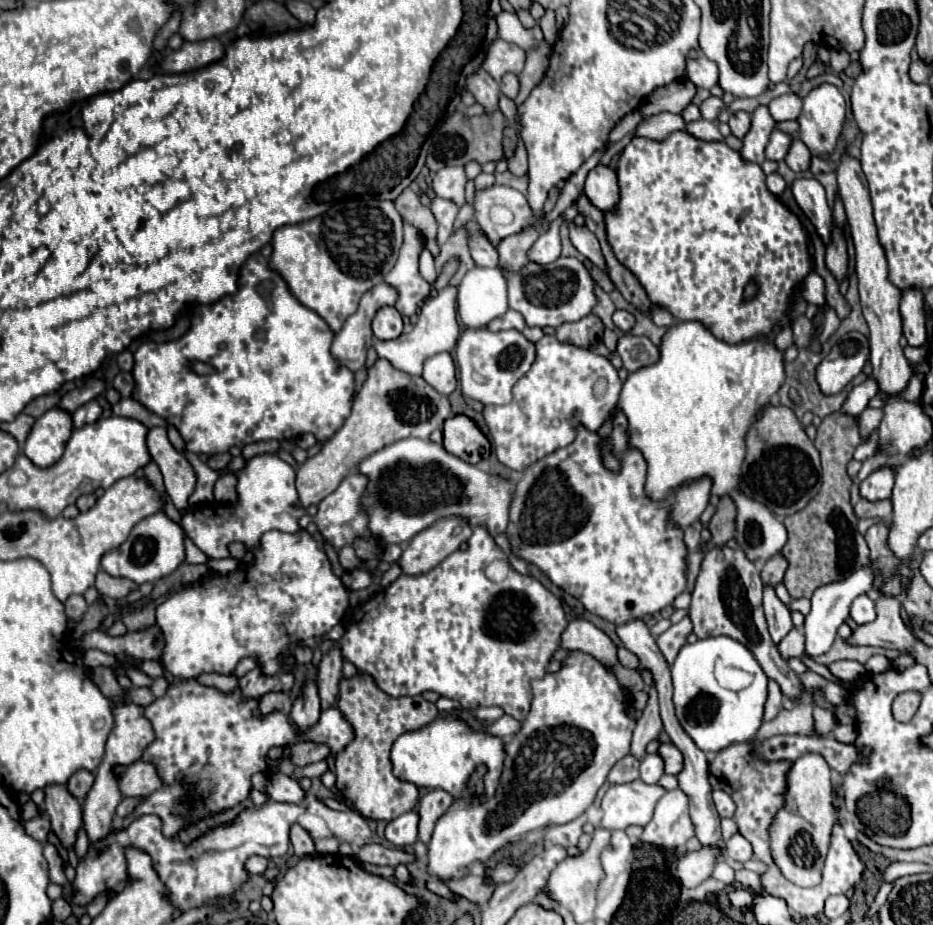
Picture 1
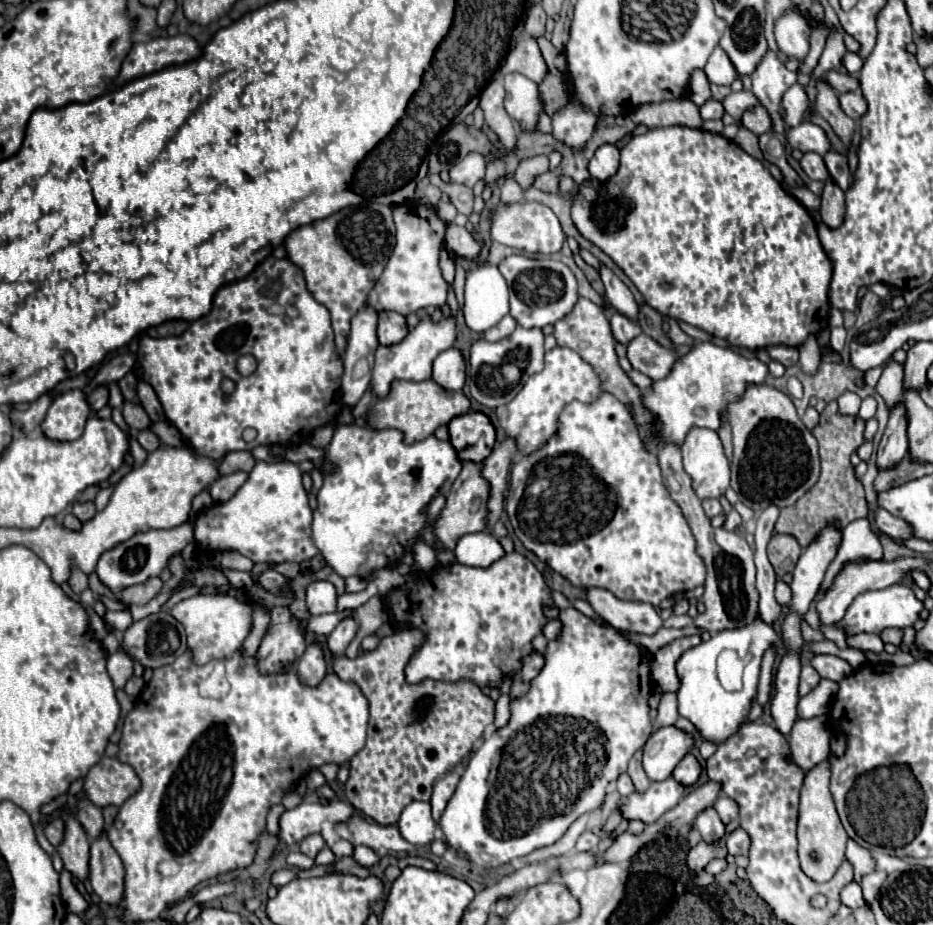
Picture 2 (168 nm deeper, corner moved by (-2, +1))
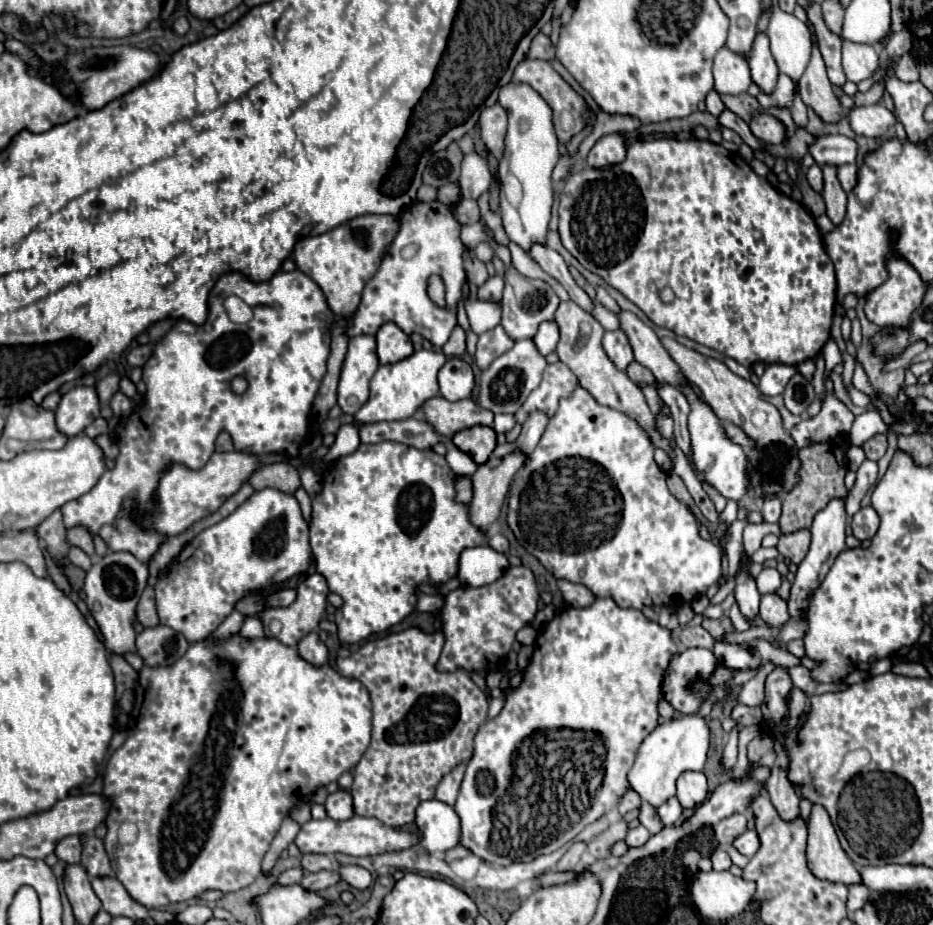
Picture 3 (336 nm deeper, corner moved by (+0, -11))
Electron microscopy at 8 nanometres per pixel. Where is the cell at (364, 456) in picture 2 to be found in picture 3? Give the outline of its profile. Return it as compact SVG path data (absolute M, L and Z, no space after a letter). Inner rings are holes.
M382 441L376 445L360 445L358 451L354 451L352 455L340 457L334 467L328 471L328 475L324 475L324 487L322 493L316 495L312 499L312 523L310 523L310 547L312 553L316 557L316 571L322 573L328 581L328 587L332 593L338 593L344 599L342 605L342 619L338 621L338 637L342 643L360 643L364 639L368 639L370 635L376 633L384 633L388 631L392 625L400 623L404 617L408 617L414 609L416 609L416 599L418 599L418 587L422 583L438 587L446 581L450 581L452 577L456 577L458 573L458 561L460 561L460 553L468 547L480 547L480 545L488 545L488 537L484 531L480 531L476 525L472 525L470 517L468 517L468 505L458 503L456 501L456 491L454 491L454 479L456 475L450 471L446 459L438 453L434 453L432 449L414 449L396 441Z

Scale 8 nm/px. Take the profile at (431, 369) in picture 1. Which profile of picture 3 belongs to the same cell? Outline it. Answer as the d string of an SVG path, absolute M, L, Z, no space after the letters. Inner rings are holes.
M458 357L448 359L438 373L438 383L440 383L440 393L444 399L448 401L466 399L474 389L472 367Z

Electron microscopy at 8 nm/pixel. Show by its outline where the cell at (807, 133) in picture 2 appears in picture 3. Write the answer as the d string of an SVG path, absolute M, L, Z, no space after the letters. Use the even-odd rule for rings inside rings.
M824 135L816 137L816 143L810 147L818 165L844 165L854 163L858 157L858 143L846 135Z

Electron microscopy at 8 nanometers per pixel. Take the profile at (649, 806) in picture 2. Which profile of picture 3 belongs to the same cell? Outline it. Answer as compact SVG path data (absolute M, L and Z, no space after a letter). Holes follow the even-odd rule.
M672 797L664 805L658 807L658 815L660 815L660 819L662 819L664 825L674 825L682 817L682 805L678 803L676 797Z

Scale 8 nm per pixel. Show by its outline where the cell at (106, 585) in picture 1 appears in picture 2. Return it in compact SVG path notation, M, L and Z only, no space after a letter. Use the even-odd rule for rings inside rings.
M158 577L154 579L148 579L144 583L138 583L138 585L130 585L126 589L122 589L118 593L118 597L128 603L128 605L144 605L148 603L152 597L156 597L162 589L162 581Z

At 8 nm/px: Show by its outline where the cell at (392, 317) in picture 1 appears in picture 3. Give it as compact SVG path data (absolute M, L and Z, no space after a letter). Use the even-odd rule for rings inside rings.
M384 323L376 333L380 363L398 363L414 353L410 337L394 323Z

